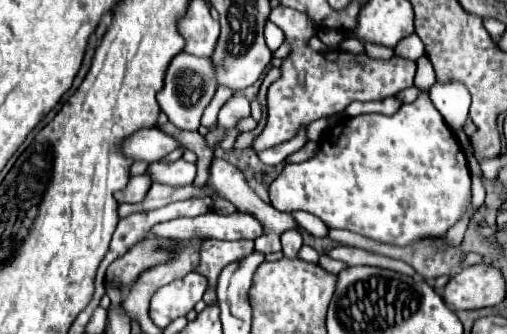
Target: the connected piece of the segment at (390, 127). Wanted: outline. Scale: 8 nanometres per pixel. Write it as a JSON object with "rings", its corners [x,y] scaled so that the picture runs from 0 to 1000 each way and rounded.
{"rings":[[[840,266],[828,272],[828,284],[821,290],[817,308],[793,314],[789,332],[781,344],[773,344],[773,350],[761,350],[761,344],[750,344],[750,338],[730,338],[730,344],[706,344],[706,350],[679,350],[679,356],[671,356],[663,374],[647,380],[639,392],[639,404],[631,410],[631,452],[627,452],[627,464],[607,476],[607,482],[600,482],[600,488],[572,488],[572,494],[564,494],[560,512],[533,554],[529,578],[533,578],[533,614],[540,626],[548,626],[548,632],[576,638],[576,632],[596,626],[596,632],[619,638],[623,650],[631,650],[643,668],[643,680],[651,680],[651,686],[686,686],[694,698],[706,698],[706,704],[718,704],[718,710],[730,710],[730,716],[742,716],[742,722],[753,722],[753,728],[773,728],[773,734],[805,734],[809,722],[824,722],[832,710],[876,710],[876,698],[915,644],[915,632],[923,632],[927,650],[935,644],[935,626],[931,626],[931,608],[927,608],[927,512],[923,512],[923,482],[919,482],[915,452],[903,434],[895,398],[872,362],[872,344],[864,338],[864,326],[852,314]]]}

